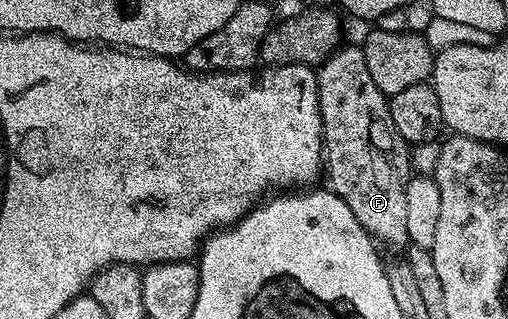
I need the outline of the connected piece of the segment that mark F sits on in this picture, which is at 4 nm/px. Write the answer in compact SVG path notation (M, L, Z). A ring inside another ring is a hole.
M357 44L345 45L335 49L316 69L318 102L322 116L324 173L325 176L330 176L329 188L336 195L340 195L344 203L348 203L360 227L364 227L364 231L368 231L375 242L386 241L390 249L405 250L410 245L410 236L407 222L408 203L404 195L412 176L412 153L408 142L400 135L400 131L396 131L396 123L392 123L390 102L372 80L368 63L364 63L364 51Z

